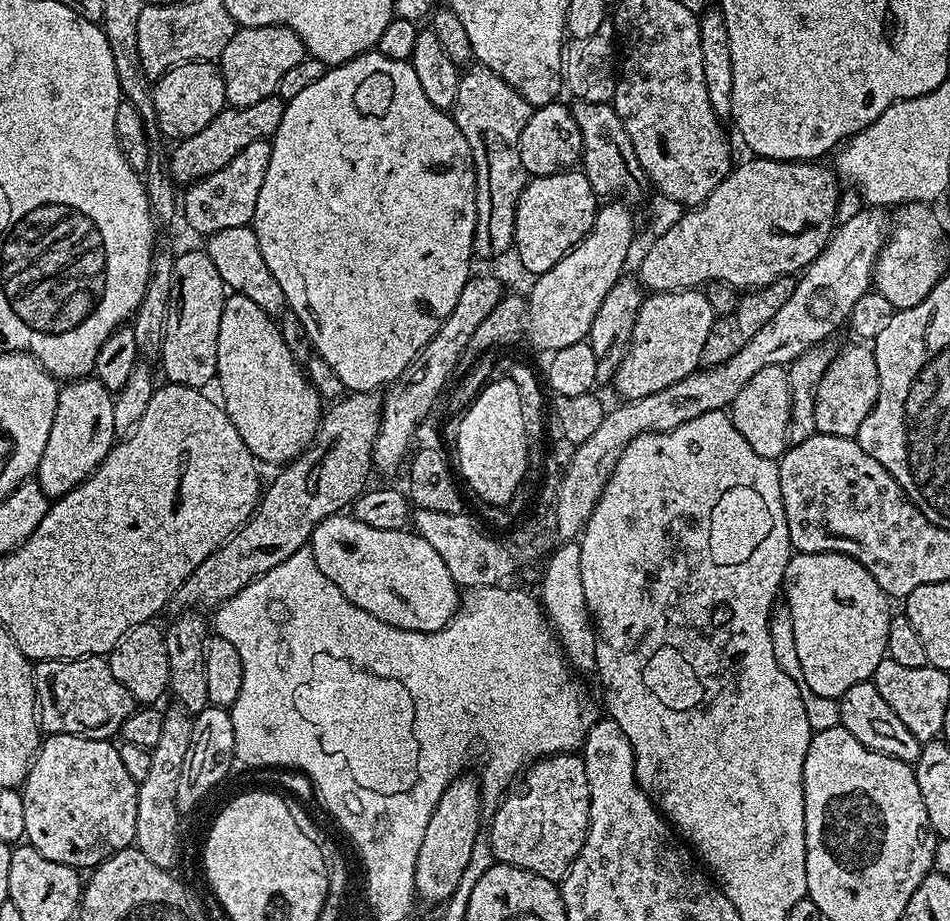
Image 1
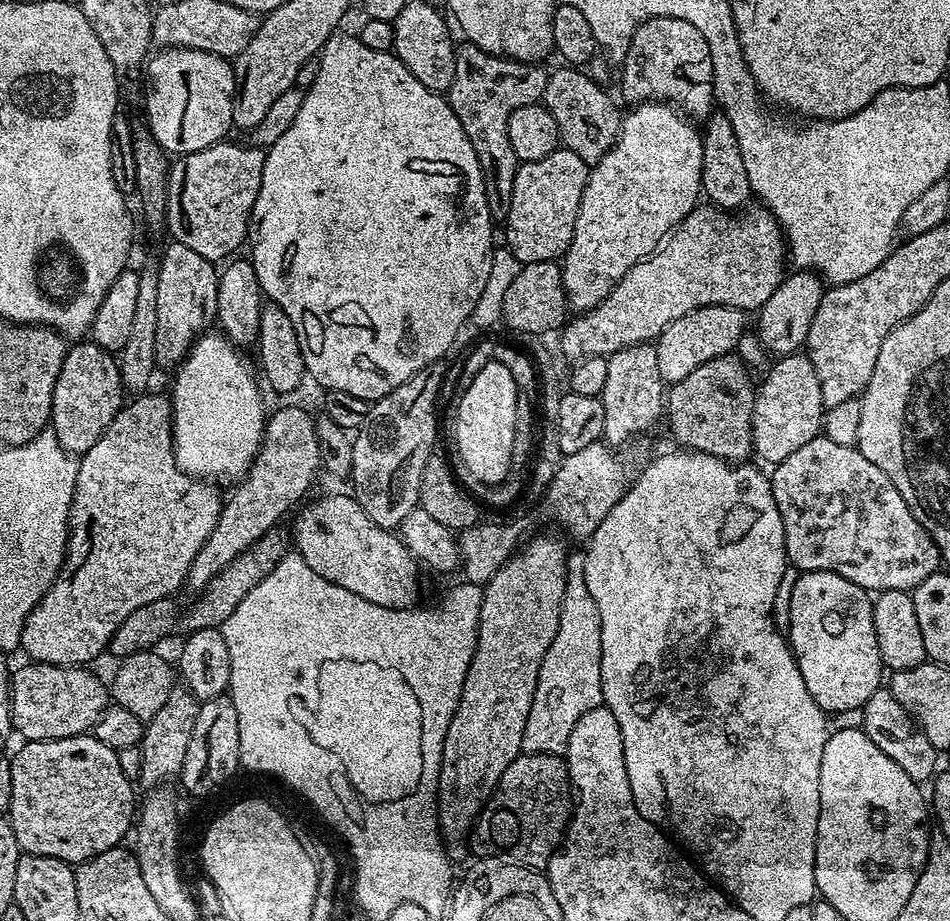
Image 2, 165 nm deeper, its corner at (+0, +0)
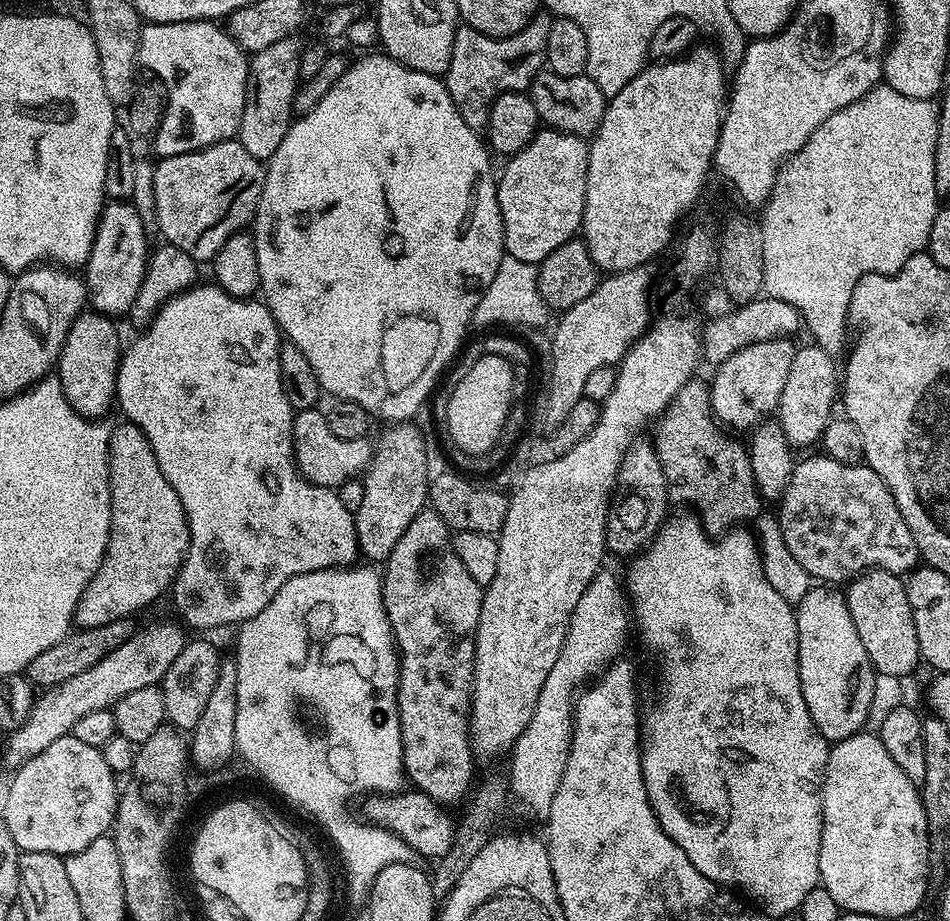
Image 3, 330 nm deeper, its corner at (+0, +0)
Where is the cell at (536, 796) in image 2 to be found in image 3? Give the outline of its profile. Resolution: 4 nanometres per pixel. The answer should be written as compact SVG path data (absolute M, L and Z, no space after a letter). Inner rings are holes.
M401 790L391 794L369 794L363 797L363 819L371 825L388 829L397 835L402 842L409 845L417 857L432 856L439 858L450 850L454 820L447 816L445 809L426 793L415 790Z

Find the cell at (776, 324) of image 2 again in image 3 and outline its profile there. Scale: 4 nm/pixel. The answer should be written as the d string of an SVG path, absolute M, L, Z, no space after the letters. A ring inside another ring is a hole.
M788 338L754 342L718 365L716 377L710 380L712 415L725 429L752 430L779 409L786 377L790 374L790 362L794 362L797 350L797 345L792 343Z

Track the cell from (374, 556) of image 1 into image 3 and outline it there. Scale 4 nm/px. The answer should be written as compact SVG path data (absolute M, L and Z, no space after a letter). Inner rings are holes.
M200 282L176 296L171 296L158 310L152 323L137 336L140 337L129 348L127 345L120 357L116 375L115 403L118 408L120 404L120 412L124 415L121 417L127 423L138 426L142 434L146 434L154 450L154 458L158 458L158 466L162 466L162 474L166 474L166 482L170 482L174 494L178 494L178 502L182 502L182 510L186 514L190 542L170 589L172 608L180 615L179 623L188 630L220 628L223 624L239 626L254 614L262 614L270 598L278 594L278 590L290 577L321 572L327 568L346 568L355 565L358 560L358 541L354 513L346 506L342 506L336 490L312 484L309 480L305 480L300 475L300 471L296 469L296 459L293 456L294 442L292 441L294 409L286 398L280 373L282 333L268 307L256 298L231 296L215 282L209 282L209 284Z

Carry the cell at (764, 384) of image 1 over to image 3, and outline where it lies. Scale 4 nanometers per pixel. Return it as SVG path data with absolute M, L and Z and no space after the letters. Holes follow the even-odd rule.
M814 342L797 347L794 362L790 362L790 374L782 390L778 419L793 449L808 448L824 435L828 421L833 419L832 403L838 400L838 364L826 350Z

